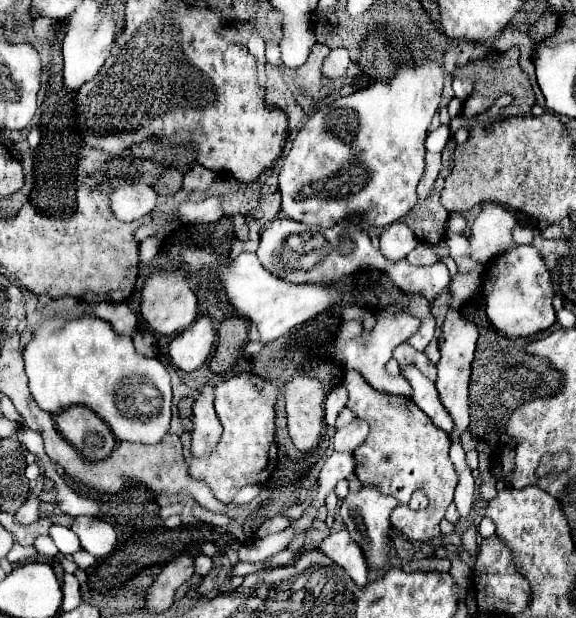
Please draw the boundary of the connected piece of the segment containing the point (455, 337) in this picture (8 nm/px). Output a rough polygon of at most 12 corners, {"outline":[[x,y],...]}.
{"outline":[[448,316],[440,326],[436,390],[468,428],[468,382],[478,328]]}

